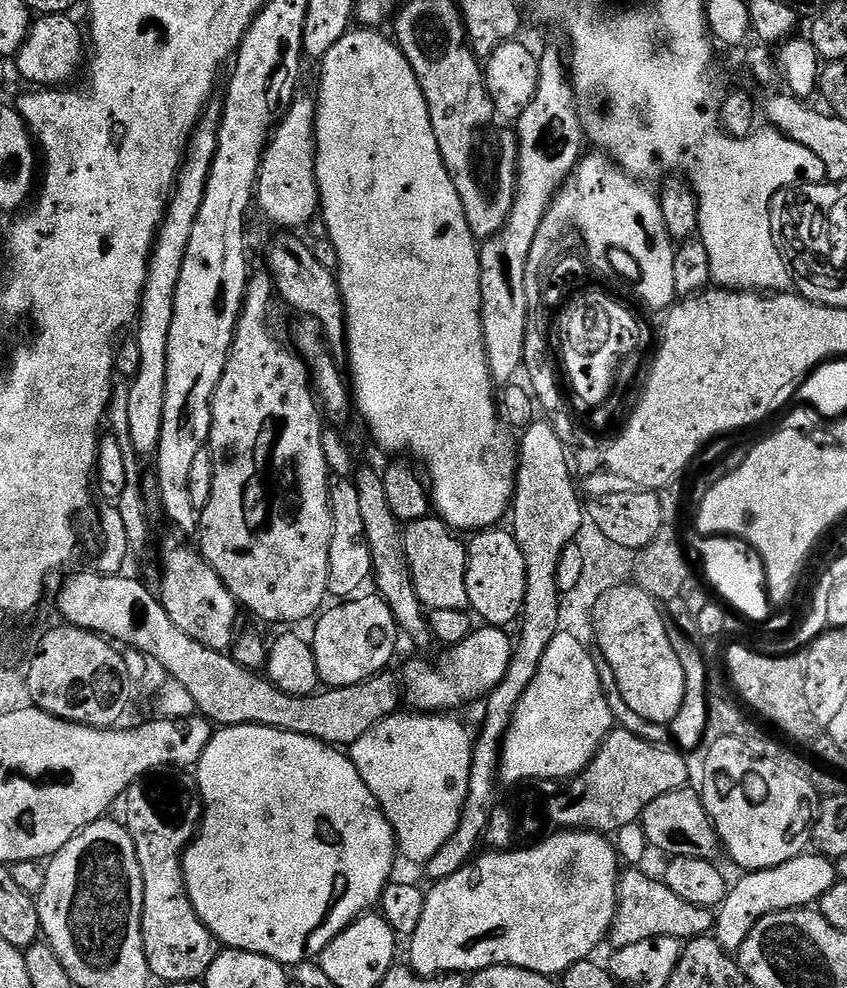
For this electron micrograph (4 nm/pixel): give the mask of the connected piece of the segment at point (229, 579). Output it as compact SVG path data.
M253 275L248 282L248 289L244 293L244 305L240 310L240 317L236 323L236 332L232 336L230 354L226 362L226 370L222 370L222 378L212 395L212 425L206 445L207 451L212 453L214 466L214 482L210 490L210 502L198 516L198 551L204 560L222 578L230 594L236 599L237 605L257 612L264 620L273 620L280 626L296 626L299 620L311 621L321 611L320 603L328 596L328 559L330 558L330 538L332 537L332 511L328 505L328 481L330 469L326 462L326 454L322 454L322 438L326 431L325 421L322 419L320 405L310 387L308 368L304 361L291 347L288 348L272 333L272 296L274 300L274 285L271 276Z

